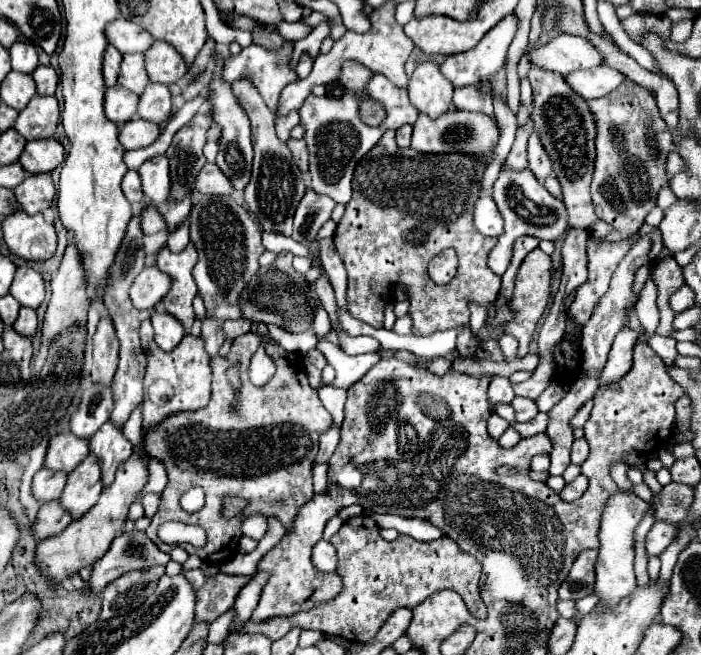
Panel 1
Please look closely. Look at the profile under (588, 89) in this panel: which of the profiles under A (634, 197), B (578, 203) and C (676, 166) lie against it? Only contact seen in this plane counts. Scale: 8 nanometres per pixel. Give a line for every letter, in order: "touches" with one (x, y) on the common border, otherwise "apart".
A: touches (608, 92)
B: touches (572, 90)
C: apart

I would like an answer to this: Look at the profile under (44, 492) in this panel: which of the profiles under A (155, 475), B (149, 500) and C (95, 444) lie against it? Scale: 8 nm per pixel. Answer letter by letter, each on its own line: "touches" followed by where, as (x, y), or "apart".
A: apart
B: apart
C: apart

